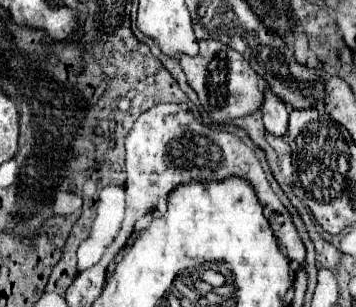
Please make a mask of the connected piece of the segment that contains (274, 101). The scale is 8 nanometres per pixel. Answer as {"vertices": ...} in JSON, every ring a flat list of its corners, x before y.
{"vertices":[[266,89,262,109,266,131,272,133,274,137,284,137,288,131,288,111,286,105,270,89]]}

